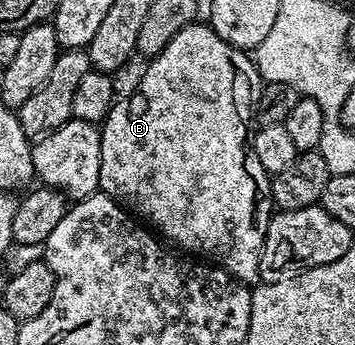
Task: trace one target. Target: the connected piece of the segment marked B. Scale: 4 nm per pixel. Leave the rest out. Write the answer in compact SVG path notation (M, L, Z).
M203 22L187 23L178 33L174 33L174 37L169 43L157 55L151 56L147 60L148 68L145 69L144 76L141 77L140 84L136 87L136 92L133 95L126 96L125 99L117 98L113 102L100 127L100 140L102 141L100 191L127 208L133 216L141 217L140 215L144 215L145 220L143 219L143 222L161 240L167 241L173 248L220 267L245 285L252 285L260 278L262 245L266 241L268 223L272 220L274 214L270 174L262 167L260 161L250 157L248 152L250 147L248 122L251 124L254 119L254 87L252 91L251 75L255 76L257 69L249 52L237 51L235 47L231 47L226 41L222 41L222 37L218 37L218 33L214 33L211 25Z

